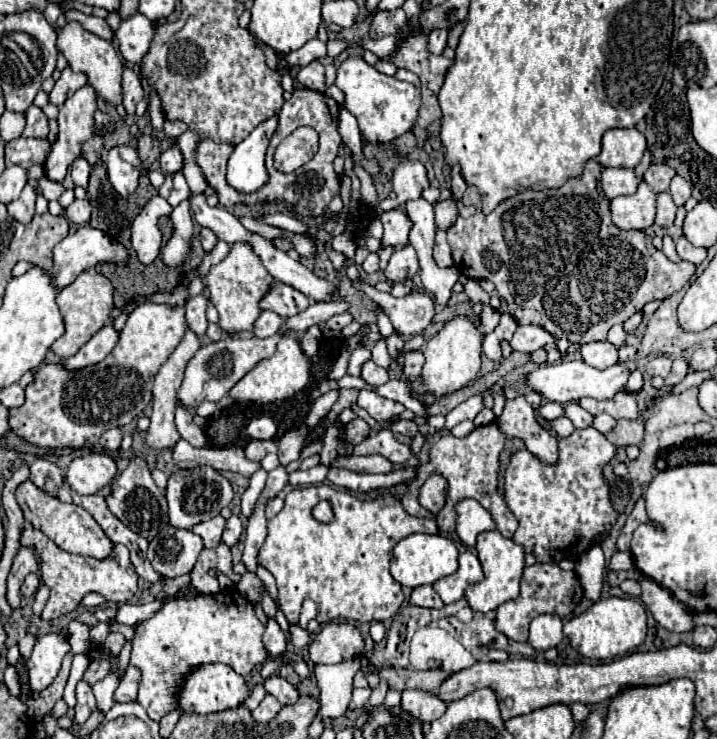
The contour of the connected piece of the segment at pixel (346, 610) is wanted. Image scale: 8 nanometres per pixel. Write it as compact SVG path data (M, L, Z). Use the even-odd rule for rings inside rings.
M326 484L310 486L310 488L294 488L284 498L284 508L278 516L268 520L268 534L262 544L258 561L275 577L278 589L278 599L282 604L284 616L291 624L297 624L300 615L300 604L304 598L312 598L318 606L318 622L328 624L334 618L346 618L356 622L384 622L390 620L404 602L404 594L400 584L390 574L390 556L392 548L398 540L424 532L424 534L438 534L434 520L422 520L410 516L402 504L392 498L388 492L378 494L376 498L364 498L358 494L350 494L348 490L332 488ZM322 500L330 500L334 506L334 522L322 524L312 518L312 508Z

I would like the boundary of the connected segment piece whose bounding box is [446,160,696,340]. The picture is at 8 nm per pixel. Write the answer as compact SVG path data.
M588 160L584 172L566 180L560 188L522 190L516 196L502 200L490 214L482 212L482 196L476 186L468 186L464 204L474 204L476 214L472 218L458 216L446 230L454 266L466 276L494 282L496 292L506 300L508 310L518 324L536 324L548 332L554 332L556 328L552 318L558 318L558 322L578 322L578 330L590 330L598 324L600 332L594 334L594 340L604 340L614 324L624 324L632 314L640 312L646 302L668 298L690 282L696 266L686 260L668 260L662 250L652 246L646 232L620 230L610 220L610 200L598 186L600 170L602 166L596 160Z

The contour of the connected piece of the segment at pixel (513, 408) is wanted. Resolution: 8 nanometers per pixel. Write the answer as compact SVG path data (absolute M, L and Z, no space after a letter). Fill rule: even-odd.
M516 396L506 400L504 412L496 418L500 432L520 438L534 456L552 464L558 458L558 438L538 422L536 410L524 400L524 396Z

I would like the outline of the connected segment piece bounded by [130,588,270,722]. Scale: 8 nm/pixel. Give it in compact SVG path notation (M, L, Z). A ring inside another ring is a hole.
M234 588L226 592L218 592L212 596L202 596L198 594L192 600L174 600L164 604L164 608L150 620L138 624L136 636L134 636L134 648L130 656L130 664L138 666L142 670L142 680L140 680L140 692L138 692L138 704L142 704L152 720L160 720L164 714L172 712L176 708L176 692L180 682L184 680L184 674L204 662L222 662L234 668L236 674L246 676L256 664L266 662L268 650L262 644L262 634L264 634L264 624L256 620L252 604L240 596Z

